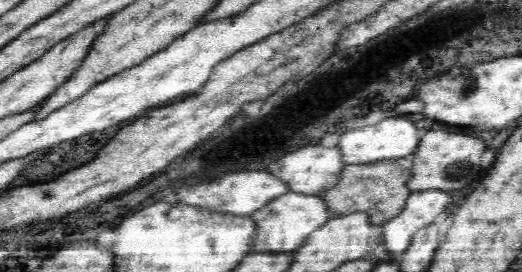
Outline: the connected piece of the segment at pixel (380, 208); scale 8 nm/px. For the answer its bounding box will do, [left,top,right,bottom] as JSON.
[320,155,413,226]

